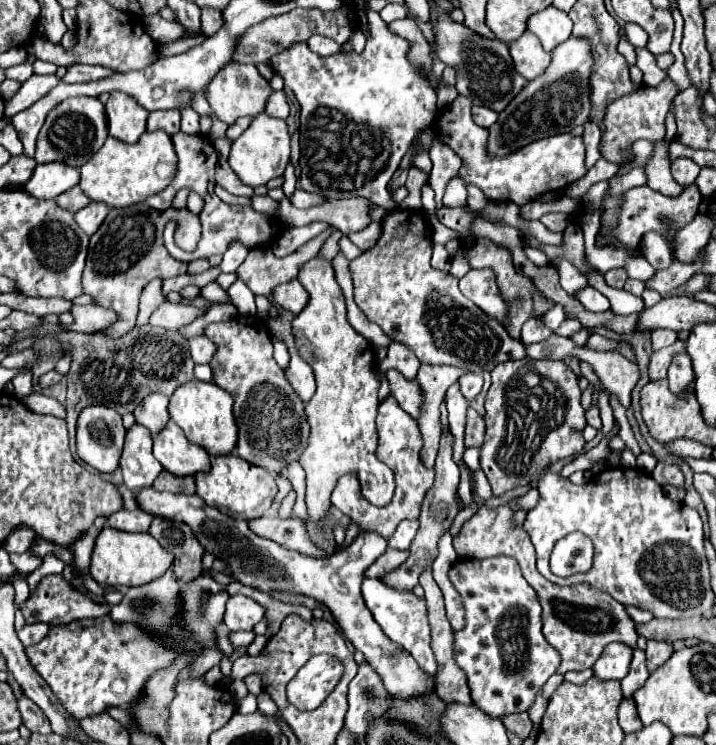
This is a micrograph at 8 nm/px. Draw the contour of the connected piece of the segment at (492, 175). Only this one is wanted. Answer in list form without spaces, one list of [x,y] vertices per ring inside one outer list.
[[[457,96],[455,102],[445,108],[445,112],[435,120],[433,124],[439,138],[449,144],[463,160],[465,166],[459,170],[461,178],[465,182],[471,182],[483,190],[487,200],[499,202],[499,198],[505,198],[507,202],[515,202],[517,206],[523,206],[531,202],[539,194],[565,190],[575,180],[583,178],[587,174],[585,166],[585,146],[581,136],[573,134],[557,134],[545,140],[537,140],[521,150],[517,150],[513,156],[505,158],[489,158],[485,144],[487,144],[489,131],[477,126],[471,120],[471,100],[465,96]]]

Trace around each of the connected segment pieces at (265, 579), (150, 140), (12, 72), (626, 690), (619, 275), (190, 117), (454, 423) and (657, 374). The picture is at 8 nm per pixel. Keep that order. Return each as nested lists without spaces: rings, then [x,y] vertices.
[[[145,488],[145,492],[137,492],[137,502],[139,508],[151,516],[185,522],[193,530],[195,538],[205,550],[202,557],[203,569],[210,569],[217,558],[229,568],[229,576],[245,586],[251,586],[267,594],[269,592],[303,594],[325,604],[331,610],[341,634],[355,646],[355,650],[363,652],[365,660],[377,670],[385,688],[389,688],[391,696],[409,698],[433,690],[433,676],[421,672],[413,656],[409,656],[405,648],[393,644],[381,632],[379,624],[373,620],[373,616],[369,616],[369,608],[365,608],[365,602],[361,600],[361,580],[365,578],[365,570],[387,548],[385,538],[379,536],[377,532],[361,532],[351,544],[345,546],[345,550],[331,554],[329,558],[317,560],[287,550],[273,540],[257,536],[255,532],[249,530],[245,520],[235,520],[225,516],[217,508],[207,506],[197,494],[185,496],[185,494],[169,494],[169,492],[157,492],[153,488]]]
[[[143,132],[139,142],[125,144],[109,136],[99,152],[95,152],[89,162],[85,162],[81,172],[81,190],[95,202],[105,202],[111,208],[125,208],[129,204],[143,202],[147,196],[161,192],[169,186],[175,176],[177,154],[173,150],[167,132]]]
[[[29,54],[25,64],[19,64],[19,66],[13,66],[13,68],[7,68],[4,71],[5,78],[11,78],[11,80],[19,80],[19,82],[25,82],[25,80],[27,80],[27,78],[33,74],[33,63],[35,60],[35,56]]]
[[[635,648],[633,650],[633,660],[631,660],[629,674],[621,680],[623,694],[629,698],[637,688],[641,688],[645,684],[647,678],[649,678],[649,670],[645,666],[645,652],[639,650],[639,648]]]
[[[609,270],[609,272],[605,274],[605,282],[607,282],[611,288],[623,288],[625,280],[627,280],[625,270]]]
[[[181,106],[181,130],[199,132],[199,114],[191,106]]]
[[[458,383],[449,387],[446,392],[445,401],[448,411],[449,427],[454,437],[453,458],[460,465],[463,461],[465,451],[464,435],[468,401],[461,394]]]
[[[677,340],[675,344],[671,344],[671,346],[663,348],[663,350],[653,352],[651,364],[649,364],[649,376],[651,376],[651,380],[665,378],[669,366],[671,366],[671,362],[673,362],[673,358],[677,354],[685,354],[685,342],[683,340]]]

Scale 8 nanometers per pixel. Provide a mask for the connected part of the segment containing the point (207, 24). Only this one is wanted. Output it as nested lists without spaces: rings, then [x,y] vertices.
[[[205,8],[201,12],[203,12],[201,14],[201,30],[203,30],[203,34],[213,36],[219,28],[223,28],[223,16],[221,16],[221,12],[211,10],[211,8]]]

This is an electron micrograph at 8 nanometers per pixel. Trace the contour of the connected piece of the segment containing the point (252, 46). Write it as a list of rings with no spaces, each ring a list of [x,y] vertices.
[[[349,6],[345,8],[345,12],[321,12],[321,10],[293,10],[289,12],[289,16],[277,16],[277,18],[269,18],[263,20],[261,24],[251,26],[237,42],[235,52],[233,52],[233,60],[237,62],[249,62],[249,64],[265,64],[273,54],[289,48],[289,44],[295,42],[307,42],[313,34],[323,34],[333,38],[339,46],[347,42],[347,38],[351,36],[351,30],[357,26],[355,22],[355,8]]]

